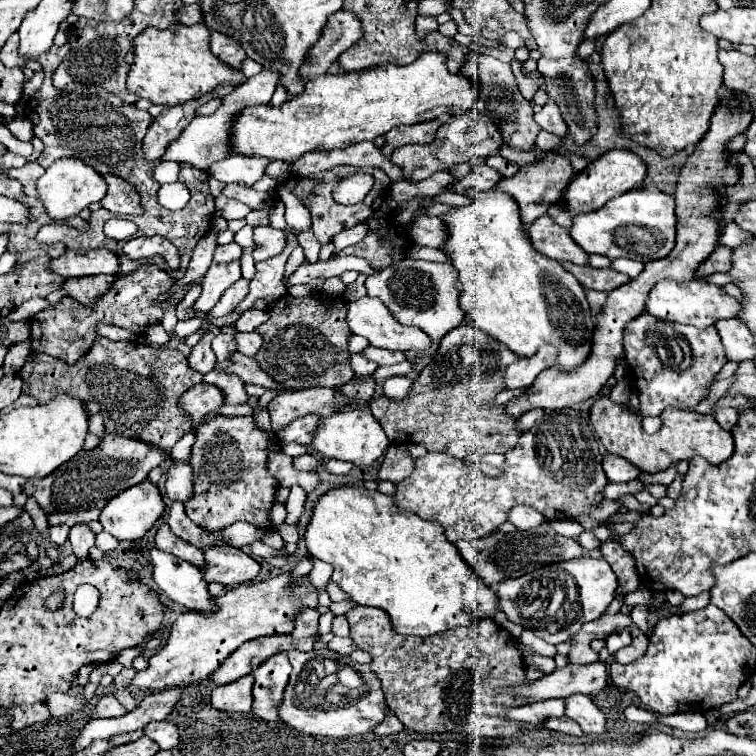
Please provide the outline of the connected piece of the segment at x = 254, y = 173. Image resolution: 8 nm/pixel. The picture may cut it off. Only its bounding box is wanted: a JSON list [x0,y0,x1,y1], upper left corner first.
[212,156,272,186]

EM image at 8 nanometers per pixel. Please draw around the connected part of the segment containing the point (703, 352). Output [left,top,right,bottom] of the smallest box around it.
[624,312,728,416]

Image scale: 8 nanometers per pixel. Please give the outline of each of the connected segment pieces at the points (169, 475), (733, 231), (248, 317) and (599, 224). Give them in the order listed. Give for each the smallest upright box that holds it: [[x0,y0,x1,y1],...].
[[166,462,194,502],[720,224,750,248],[236,308,268,332],[570,188,676,262]]

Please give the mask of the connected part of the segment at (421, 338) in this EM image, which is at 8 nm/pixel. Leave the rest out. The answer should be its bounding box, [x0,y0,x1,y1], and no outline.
[348,298,432,352]

